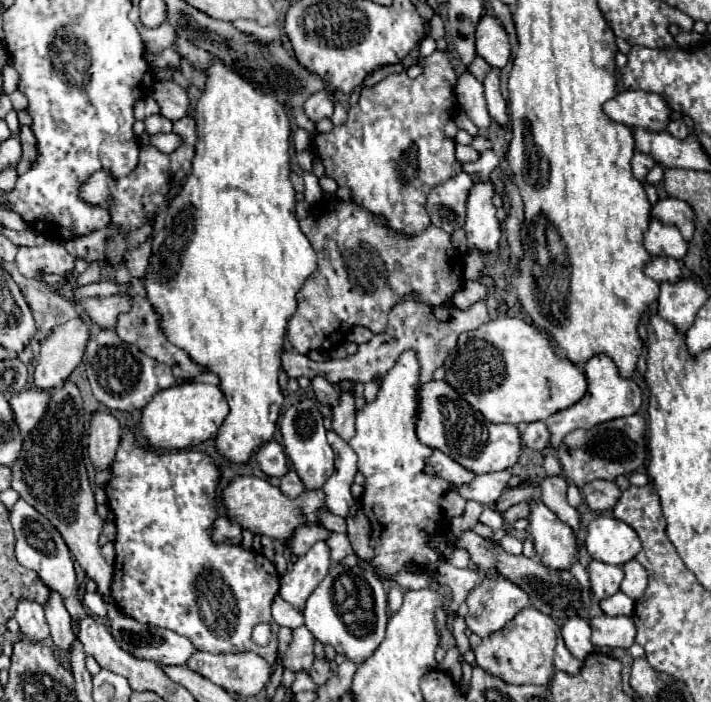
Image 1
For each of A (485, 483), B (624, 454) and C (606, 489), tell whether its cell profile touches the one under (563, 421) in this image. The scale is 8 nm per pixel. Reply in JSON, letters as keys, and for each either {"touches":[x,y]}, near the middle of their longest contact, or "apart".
{"A":"apart","B":{"touches":[592,427]},"C":"apart"}

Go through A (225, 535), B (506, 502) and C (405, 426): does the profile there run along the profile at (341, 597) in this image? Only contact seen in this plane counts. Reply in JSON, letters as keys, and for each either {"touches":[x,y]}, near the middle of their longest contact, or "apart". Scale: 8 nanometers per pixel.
{"A":"apart","B":"apart","C":{"touches":[375,571]}}

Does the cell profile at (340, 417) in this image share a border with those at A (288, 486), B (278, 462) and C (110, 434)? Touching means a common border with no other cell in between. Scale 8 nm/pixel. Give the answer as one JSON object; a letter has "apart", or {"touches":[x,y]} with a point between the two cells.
{"A":"apart","B":"apart","C":"apart"}

